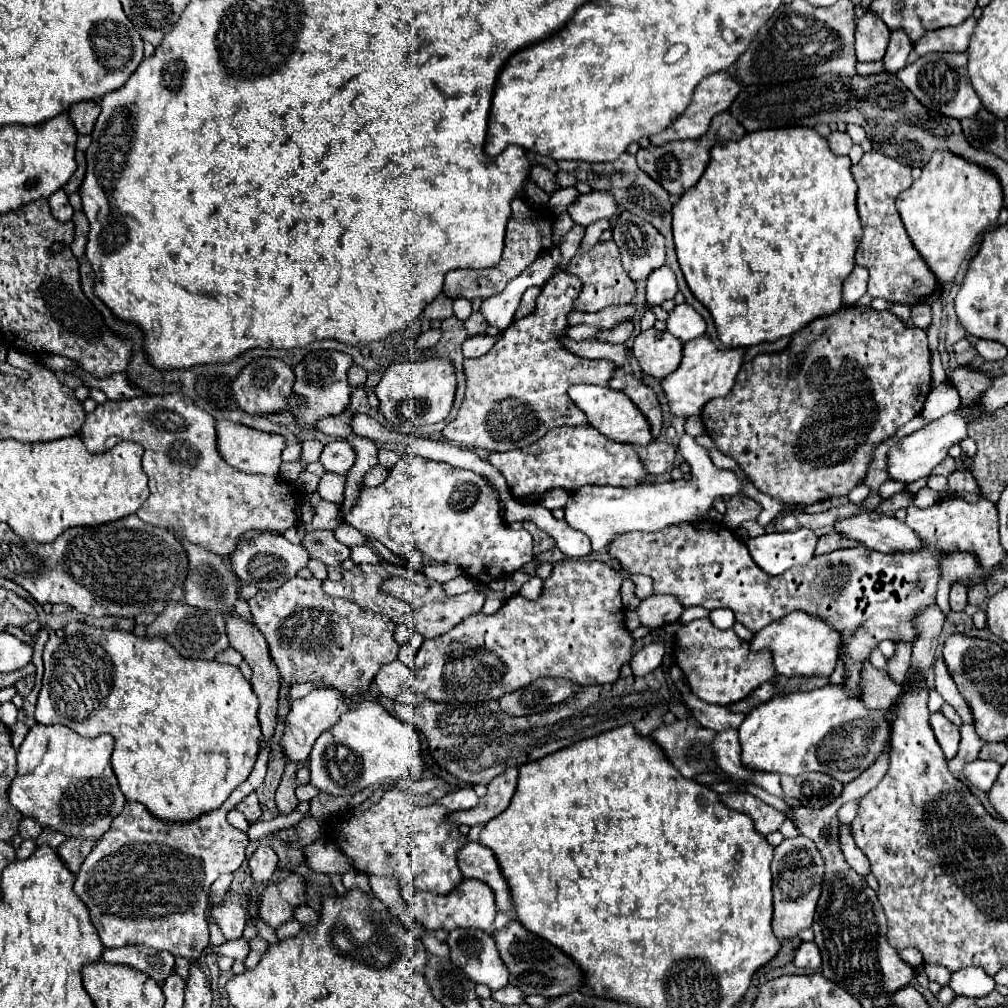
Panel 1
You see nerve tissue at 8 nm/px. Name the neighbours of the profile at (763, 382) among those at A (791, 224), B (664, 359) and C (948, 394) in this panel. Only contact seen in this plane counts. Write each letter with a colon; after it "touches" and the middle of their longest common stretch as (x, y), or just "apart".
A: touches (816, 318)
B: apart
C: touches (925, 400)

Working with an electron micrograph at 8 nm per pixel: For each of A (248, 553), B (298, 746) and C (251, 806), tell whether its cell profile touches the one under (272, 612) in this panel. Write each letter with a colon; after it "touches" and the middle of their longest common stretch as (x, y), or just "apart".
A: touches (278, 587)
B: touches (341, 690)
C: apart

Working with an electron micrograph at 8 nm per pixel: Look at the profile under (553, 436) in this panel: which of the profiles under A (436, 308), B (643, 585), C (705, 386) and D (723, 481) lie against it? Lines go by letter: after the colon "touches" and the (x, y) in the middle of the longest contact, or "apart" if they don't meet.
A: apart
B: apart
C: apart
D: touches (605, 485)

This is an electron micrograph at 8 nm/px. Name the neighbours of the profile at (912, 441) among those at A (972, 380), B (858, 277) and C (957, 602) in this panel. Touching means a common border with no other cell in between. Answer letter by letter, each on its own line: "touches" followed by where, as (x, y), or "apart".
A: touches (974, 401)
B: apart
C: apart

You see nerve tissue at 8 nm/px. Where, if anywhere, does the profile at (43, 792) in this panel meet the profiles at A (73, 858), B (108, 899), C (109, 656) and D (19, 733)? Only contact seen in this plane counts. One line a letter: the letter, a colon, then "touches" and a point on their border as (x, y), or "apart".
A: touches (83, 837)
B: touches (112, 819)
C: touches (94, 737)
D: touches (24, 739)

